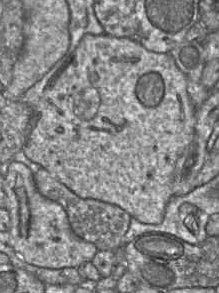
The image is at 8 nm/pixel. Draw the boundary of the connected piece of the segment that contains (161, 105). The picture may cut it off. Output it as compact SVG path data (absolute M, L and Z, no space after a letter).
M105 33L103 35L85 34L74 52L65 60L45 87L25 129L21 151L30 161L39 164L78 197L119 206L131 217L144 224L161 224L166 206L174 196L173 180L176 162L194 139L195 110L187 93L185 76L169 53L149 51L129 38L116 38Z

